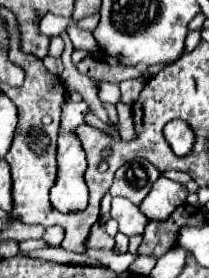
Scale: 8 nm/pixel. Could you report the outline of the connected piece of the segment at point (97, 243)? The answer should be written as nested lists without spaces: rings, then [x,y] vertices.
[[[96,223],[90,231],[90,237],[88,237],[88,243],[92,249],[112,249],[114,247],[114,239],[104,231],[102,223]]]

